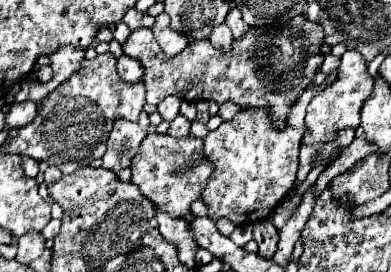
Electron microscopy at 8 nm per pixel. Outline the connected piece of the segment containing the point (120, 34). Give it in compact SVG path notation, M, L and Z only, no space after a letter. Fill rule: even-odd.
M113 22L113 26L109 26L109 28L111 28L115 40L121 42L121 44L123 44L123 42L129 38L129 34L131 34L131 30L129 30L129 26L125 26L125 22Z

